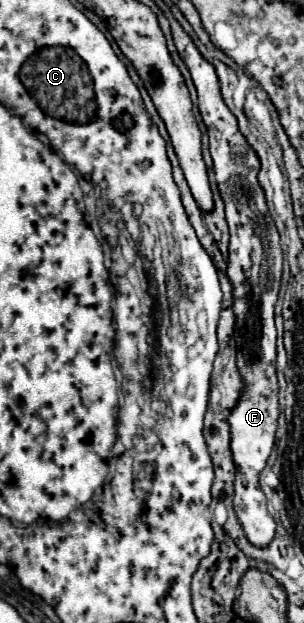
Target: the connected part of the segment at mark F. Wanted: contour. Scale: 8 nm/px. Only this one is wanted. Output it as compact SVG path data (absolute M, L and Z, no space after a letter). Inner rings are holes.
M172 26L174 44L180 58L190 70L194 86L198 90L198 110L208 130L210 154L214 160L214 172L218 190L224 200L226 222L230 228L228 244L228 270L226 276L234 290L234 338L238 346L236 368L242 378L242 394L236 406L230 410L230 450L236 464L234 478L234 512L246 532L246 538L254 546L266 546L274 538L276 522L266 510L266 496L260 490L258 476L266 466L266 460L274 446L276 420L278 420L278 380L276 380L276 326L274 326L274 306L280 290L282 276L282 248L278 242L278 230L266 200L264 192L256 180L260 170L260 160L246 138L240 134L234 114L228 110L220 96L220 82L216 70L210 62L202 58L198 48L192 44L190 36L180 28ZM264 328L268 328L268 340L264 340Z

